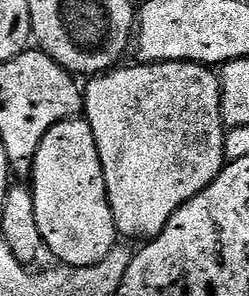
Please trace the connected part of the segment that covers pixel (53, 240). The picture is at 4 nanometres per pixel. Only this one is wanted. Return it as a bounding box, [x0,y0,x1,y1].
[30,117,118,267]

